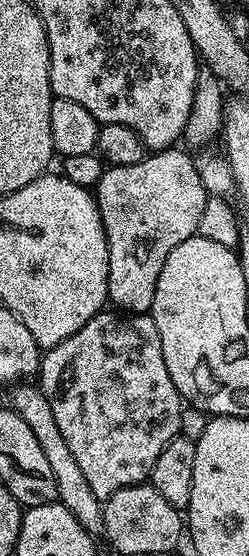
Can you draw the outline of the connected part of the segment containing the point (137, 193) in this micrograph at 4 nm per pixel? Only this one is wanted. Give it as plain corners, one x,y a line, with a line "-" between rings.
180,150
145,154
138,165
109,166
94,188
96,208
102,217
108,246
108,297
111,306
121,312
151,312
154,289
158,289
158,273
162,273
166,257
170,257
182,241
191,239
198,232
198,221
202,221
202,209
206,209
209,194
202,185
197,160

